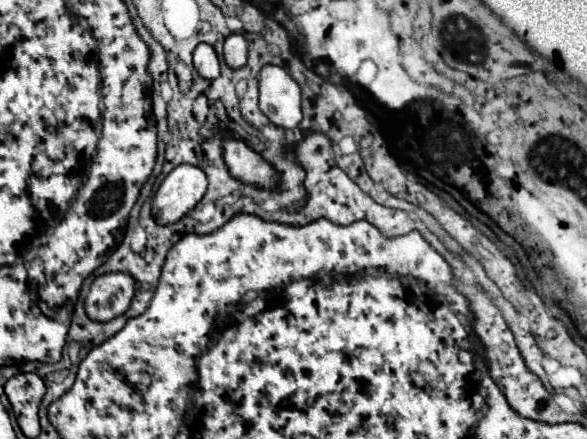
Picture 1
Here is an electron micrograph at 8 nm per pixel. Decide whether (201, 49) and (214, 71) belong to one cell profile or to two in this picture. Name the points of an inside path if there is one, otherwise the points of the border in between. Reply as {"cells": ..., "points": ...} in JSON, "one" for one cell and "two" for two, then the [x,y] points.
{"cells":"one","points":[[207,61]]}

